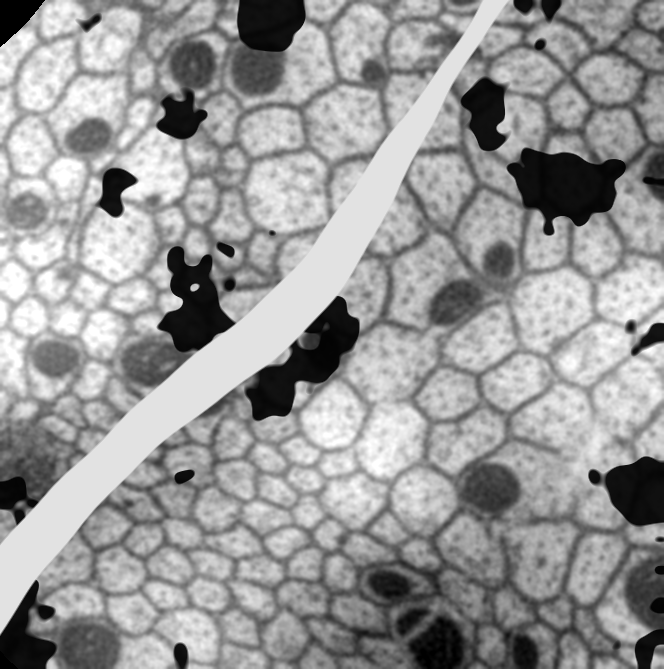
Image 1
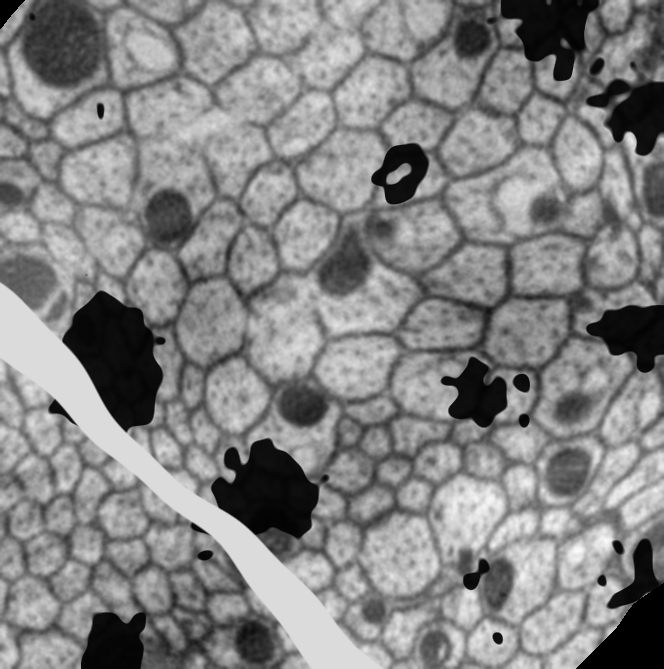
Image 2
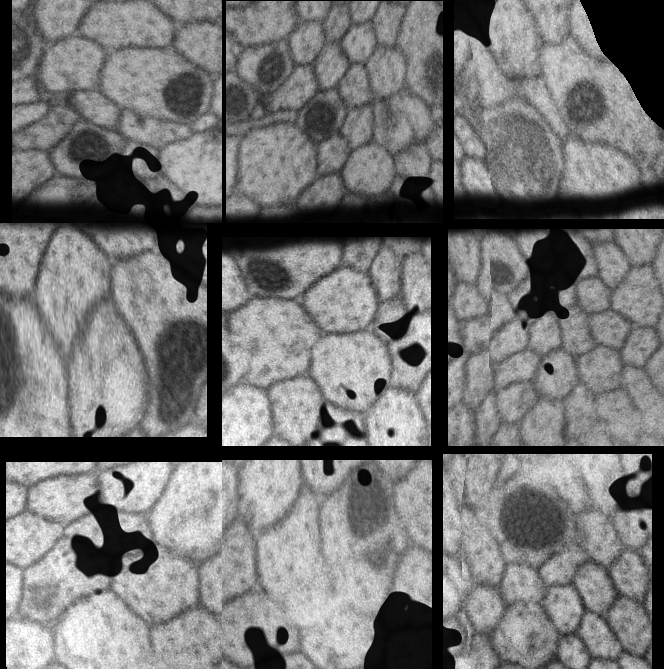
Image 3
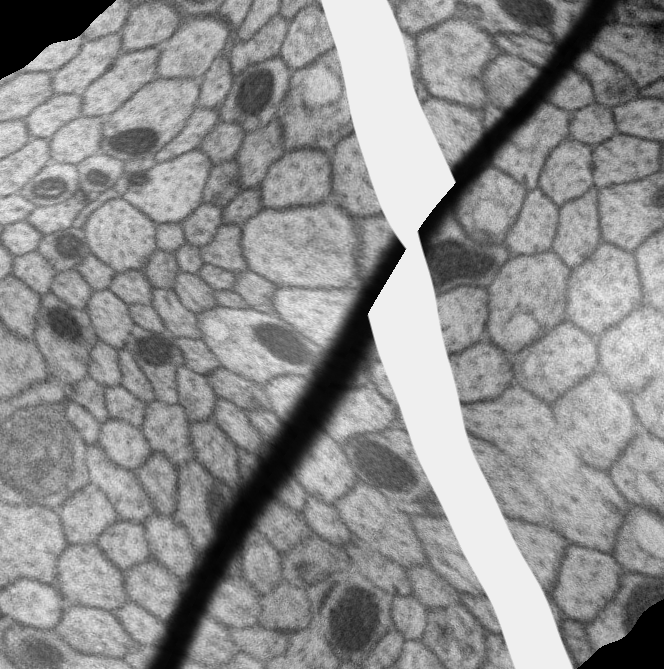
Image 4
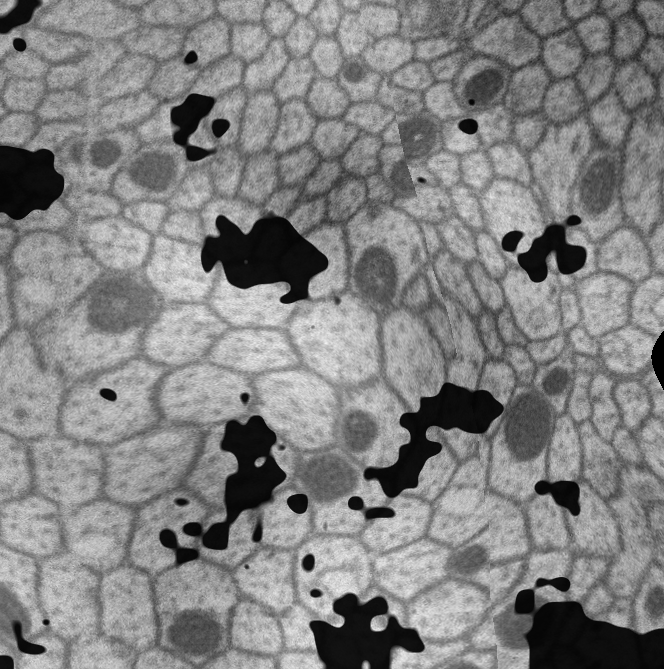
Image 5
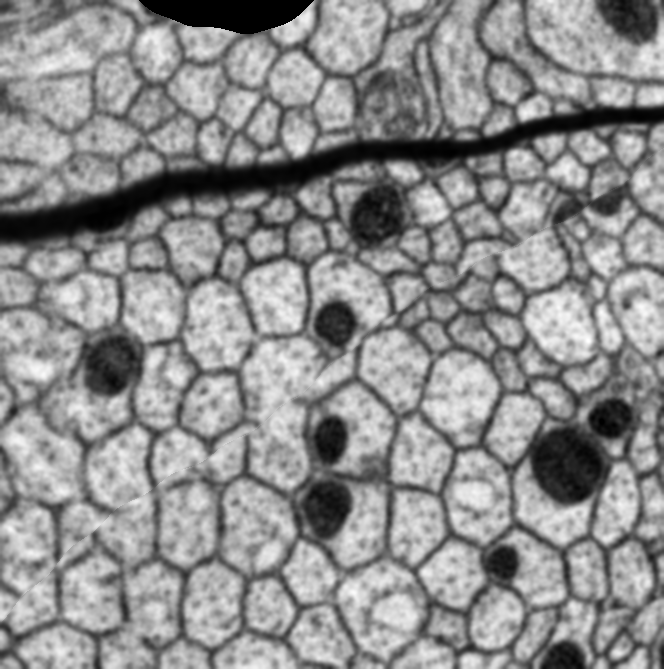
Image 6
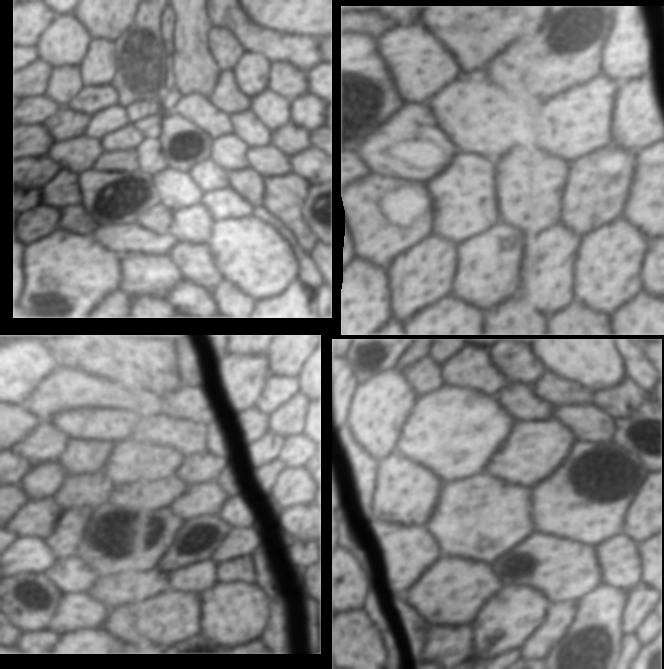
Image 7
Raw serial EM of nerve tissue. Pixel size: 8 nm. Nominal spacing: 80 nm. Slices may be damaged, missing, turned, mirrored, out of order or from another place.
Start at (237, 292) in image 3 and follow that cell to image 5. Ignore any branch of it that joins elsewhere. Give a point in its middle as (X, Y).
(418, 365)

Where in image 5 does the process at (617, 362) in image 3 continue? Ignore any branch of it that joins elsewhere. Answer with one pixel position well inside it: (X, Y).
(210, 40)

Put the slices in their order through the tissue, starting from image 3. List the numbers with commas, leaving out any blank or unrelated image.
3, 4, 2, 1, 7, 6, 5

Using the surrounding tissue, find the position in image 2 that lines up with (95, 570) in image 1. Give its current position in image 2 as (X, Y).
(34, 634)

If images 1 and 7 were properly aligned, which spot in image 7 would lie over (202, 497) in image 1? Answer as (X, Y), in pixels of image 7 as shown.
(309, 489)

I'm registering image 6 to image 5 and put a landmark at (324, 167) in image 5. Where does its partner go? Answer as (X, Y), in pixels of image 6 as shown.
(280, 196)

